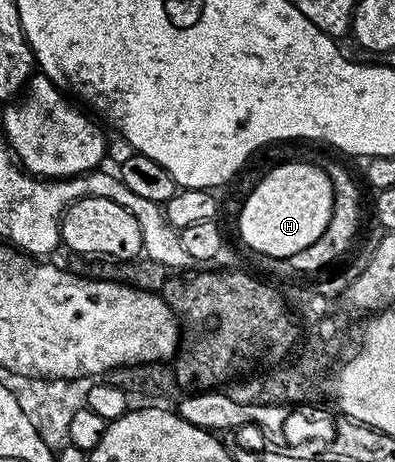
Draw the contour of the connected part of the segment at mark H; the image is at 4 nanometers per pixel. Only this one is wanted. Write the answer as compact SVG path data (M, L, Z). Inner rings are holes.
M285 162L246 196L241 206L241 238L257 254L287 260L323 236L332 207L333 189L320 165Z

